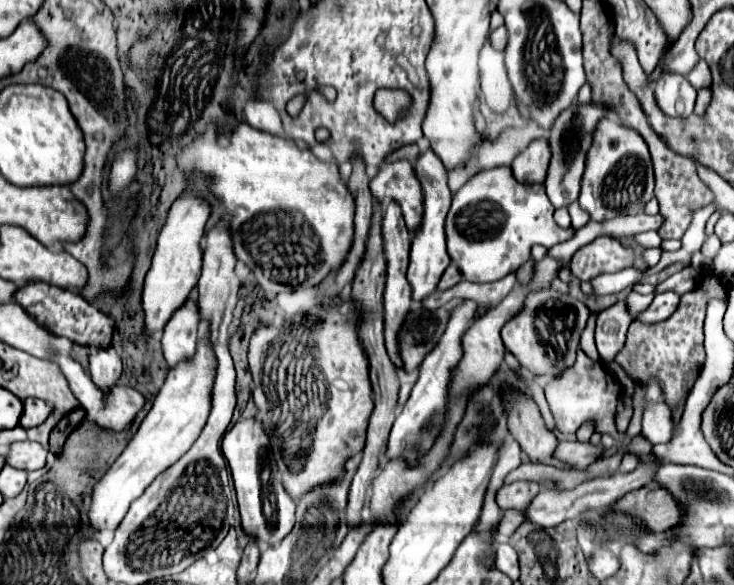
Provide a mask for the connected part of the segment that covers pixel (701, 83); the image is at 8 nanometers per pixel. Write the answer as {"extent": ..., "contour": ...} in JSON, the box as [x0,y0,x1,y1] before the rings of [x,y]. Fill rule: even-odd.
{"extent":[687,59,711,87],"contour":[[[699,59],[697,61],[697,65],[691,69],[691,73],[687,75],[687,79],[691,81],[691,85],[693,87],[709,87],[711,85],[711,73],[709,73],[709,67],[705,65],[705,61],[703,59]]]}

